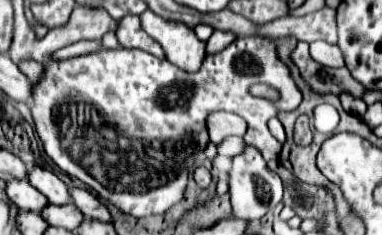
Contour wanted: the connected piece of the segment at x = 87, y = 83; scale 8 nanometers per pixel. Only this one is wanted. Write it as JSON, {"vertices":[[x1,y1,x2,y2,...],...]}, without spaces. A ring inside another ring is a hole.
{"vertices":[[243,37,243,39,237,39,233,41,229,47,225,47,221,53,217,55,211,55,211,57,205,57,203,59,203,65,197,73,185,73,181,71,179,67,175,67,173,63,169,63,167,59,157,59,145,51,139,51,139,49,101,49,101,51,95,51,95,53,89,53,89,55,81,55,81,57,71,57,71,59,63,59,63,61,51,61,45,65,43,69,43,77,39,81,33,83,33,101,31,101,31,117,35,121,35,129,43,141,43,149,45,153,53,159,53,163,67,175,71,177,77,177,79,181,83,181,85,185,89,185,93,191,97,191,101,195,101,199,113,203,117,209,121,209,123,213,129,213,133,217,145,217,145,215,161,215,165,213,171,205,175,205,181,197,183,197,183,191,185,191,185,185,187,185,187,179,189,175,193,173,195,169,195,155,199,149,205,149,207,143,209,143,209,135,207,135,207,127,205,127,205,117,213,111,229,111,229,113,237,113,241,115,247,123,249,123,249,129,247,129,247,135,245,135,245,141,249,145,255,145,265,161,271,161,271,159,277,159,279,157,279,151,281,151,281,143,269,133,267,129,267,121,271,117,275,117,279,111,293,111,297,109,297,105,301,103,301,91,297,89,293,77,291,77,291,71,289,67,279,61,277,57,277,51,275,51,275,45,273,41,269,39,263,39,263,37],[255,83,265,83,269,87,275,87,279,91,279,99,277,101,267,101,267,99,259,99,259,97,253,97,249,95,249,87,255,85]]}

